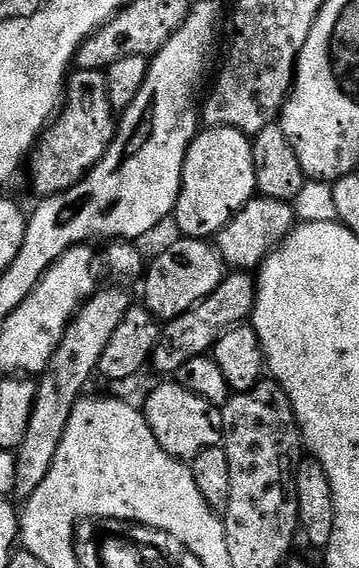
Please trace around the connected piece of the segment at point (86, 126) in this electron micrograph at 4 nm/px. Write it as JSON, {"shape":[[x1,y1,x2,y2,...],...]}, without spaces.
{"shape":[[73,69,66,79,66,101,58,117,40,135,30,155,32,186,40,196,65,194,74,188,110,148,118,125,105,71]]}

